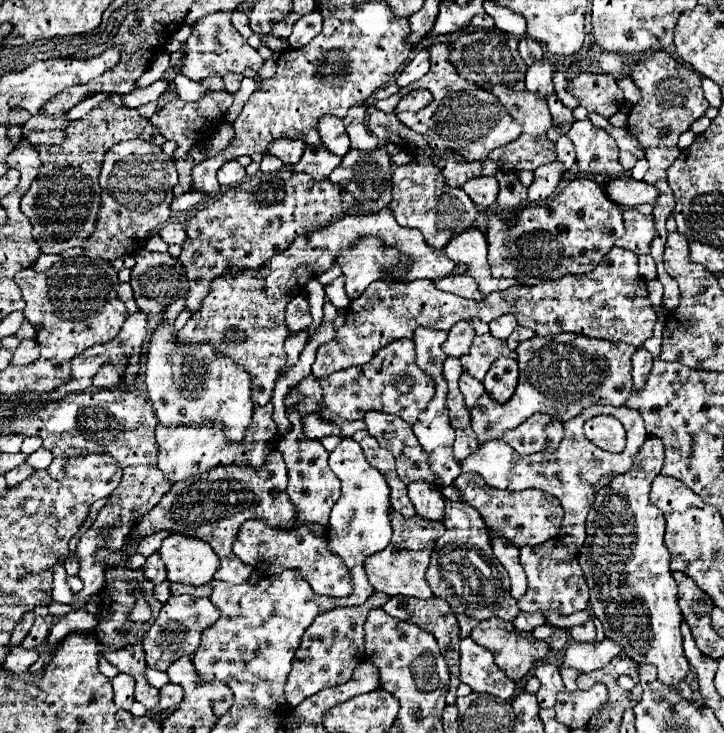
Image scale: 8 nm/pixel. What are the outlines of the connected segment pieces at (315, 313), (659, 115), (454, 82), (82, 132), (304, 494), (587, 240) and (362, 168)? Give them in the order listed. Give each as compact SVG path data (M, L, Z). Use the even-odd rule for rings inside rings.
M310 280L310 284L306 286L306 290L308 290L310 310L312 310L312 318L314 318L312 326L308 328L308 334L310 334L310 338L312 338L314 332L318 330L318 326L320 326L320 322L322 322L322 304L324 304L326 294L324 294L324 286L322 286L318 280Z
M652 52L650 56L646 56L644 60L640 60L632 72L630 72L634 84L640 88L642 98L640 102L632 108L630 116L628 116L628 130L638 138L638 142L644 148L646 160L650 162L650 170L646 172L644 180L654 184L662 194L658 196L656 204L654 204L654 222L656 222L656 236L652 240L650 246L650 256L654 258L656 266L658 266L658 280L664 286L664 308L668 312L672 312L674 308L678 308L680 304L680 290L678 284L674 284L674 280L668 276L668 272L664 270L663 254L664 242L666 242L666 220L674 210L674 194L668 186L666 180L666 170L668 166L678 158L680 150L676 148L678 144L678 136L682 132L686 132L694 120L698 120L700 116L704 116L704 112L708 110L708 102L704 98L702 92L702 80L700 76L686 64L674 60L668 52ZM664 130L668 130L668 134L664 134Z
M444 42L432 44L428 48L428 52L430 52L430 62L432 62L428 74L422 80L418 80L406 88L400 88L390 98L378 100L376 110L382 110L386 114L394 112L398 100L402 96L406 96L410 90L414 90L414 88L430 90L434 96L432 104L428 104L426 108L422 108L418 112L400 112L400 114L396 114L398 120L402 124L414 128L416 132L422 132L422 136L428 140L428 144L430 144L430 148L434 148L434 152L444 152L446 148L450 148L450 150L460 152L466 160L484 160L490 150L504 146L510 140L518 138L522 128L502 108L502 104L496 100L496 96L492 96L490 92L478 88L476 84L472 84L456 74L454 66L448 60L448 44L444 44Z
M106 100L84 118L70 122L62 144L36 146L42 168L32 180L30 190L22 196L20 208L28 216L34 228L34 238L38 240L42 252L60 254L68 248L82 246L94 234L98 210L102 206L98 176L104 154L114 144L132 138L142 138L159 146L166 142L158 130L150 128L146 118L142 118L134 108L114 106Z
M288 394L286 406L284 404L274 404L274 422L278 424L278 432L284 434L280 438L280 442L278 442L278 450L284 454L284 462L286 462L288 476L290 476L288 496L294 502L294 506L298 508L298 518L300 520L304 520L304 522L318 522L318 524L326 526L328 524L328 516L330 516L330 508L336 504L336 500L340 496L340 484L338 484L336 474L328 466L328 450L320 442L310 440L310 438L306 438L302 434L302 420L300 420L300 416L294 410L296 402L298 402L298 396L296 394Z
M578 178L554 196L554 200L524 208L512 222L504 222L496 216L488 220L486 240L490 270L494 278L514 278L524 286L558 280L566 274L586 274L598 266L622 234L620 206L612 202L596 182Z
M384 144L374 152L358 152L350 150L344 158L342 164L330 174L330 182L342 186L346 192L350 192L356 198L356 204L346 210L348 216L370 216L376 214L378 210L386 208L392 200L392 184L390 184L390 158L392 154L398 152L398 146L394 144Z

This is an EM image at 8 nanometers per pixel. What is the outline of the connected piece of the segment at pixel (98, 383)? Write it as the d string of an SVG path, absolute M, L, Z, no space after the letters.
M106 362L106 364L102 364L102 368L98 370L98 374L94 376L92 382L96 388L114 388L120 382L120 374L114 364Z

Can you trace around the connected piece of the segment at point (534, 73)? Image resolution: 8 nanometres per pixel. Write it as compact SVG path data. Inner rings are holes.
M544 56L540 62L536 62L534 66L528 68L528 72L526 72L526 90L540 96L542 100L552 96L552 90L554 90L552 72L554 70L556 70L554 64L548 60L548 56Z

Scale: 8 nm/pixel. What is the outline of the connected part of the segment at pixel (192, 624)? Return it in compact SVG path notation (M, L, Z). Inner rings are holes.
M172 596L160 610L158 620L150 626L150 630L142 636L142 646L146 652L146 662L158 670L166 670L174 662L176 656L194 654L200 646L202 630L210 628L218 620L220 610L210 602L210 598L194 598L194 596Z

